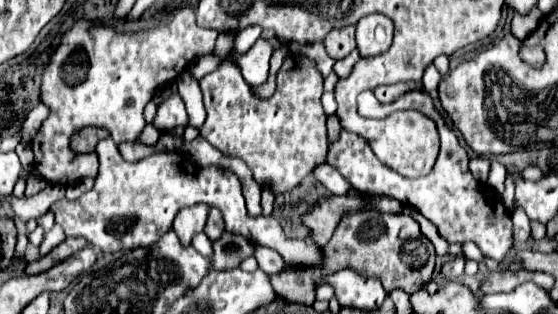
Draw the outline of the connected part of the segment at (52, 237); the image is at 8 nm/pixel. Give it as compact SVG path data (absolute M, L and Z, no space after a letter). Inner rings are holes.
M53 226L47 234L45 234L45 240L43 240L43 244L39 246L39 252L41 252L41 256L45 256L45 254L49 254L57 244L61 244L65 240L65 232L61 230L61 226Z

